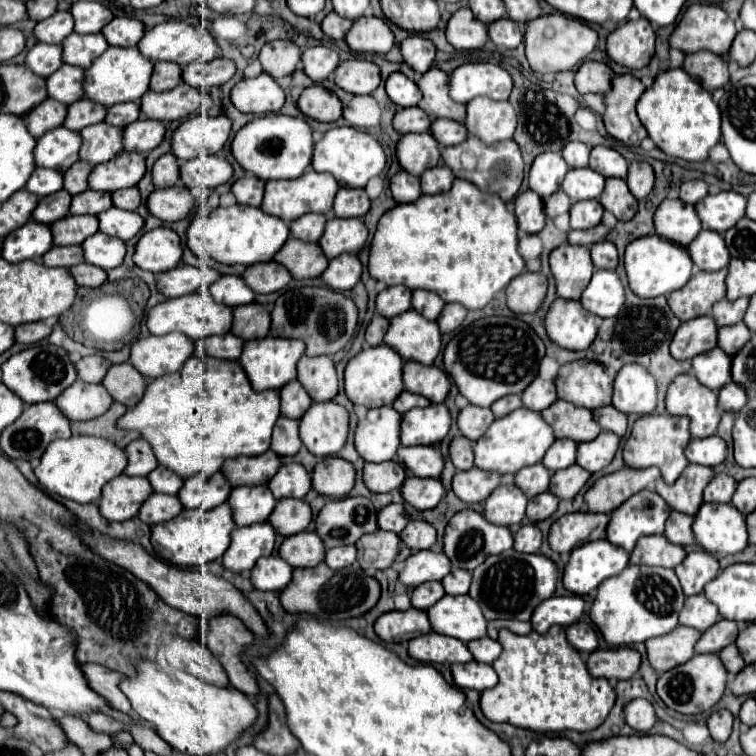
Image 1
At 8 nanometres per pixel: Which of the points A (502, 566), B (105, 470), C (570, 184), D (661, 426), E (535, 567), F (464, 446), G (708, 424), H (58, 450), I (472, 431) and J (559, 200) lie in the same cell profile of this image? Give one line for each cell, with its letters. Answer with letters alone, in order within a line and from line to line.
A E
B H
C
D
F
G
I
J

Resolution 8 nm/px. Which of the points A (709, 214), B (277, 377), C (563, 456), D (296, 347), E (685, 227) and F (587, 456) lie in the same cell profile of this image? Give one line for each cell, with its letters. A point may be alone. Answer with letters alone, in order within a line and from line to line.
A
B D
C
E
F

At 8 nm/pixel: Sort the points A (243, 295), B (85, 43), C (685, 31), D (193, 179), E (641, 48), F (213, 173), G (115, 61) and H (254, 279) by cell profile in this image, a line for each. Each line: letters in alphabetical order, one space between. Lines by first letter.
A
B
C
D F
E
G
H

